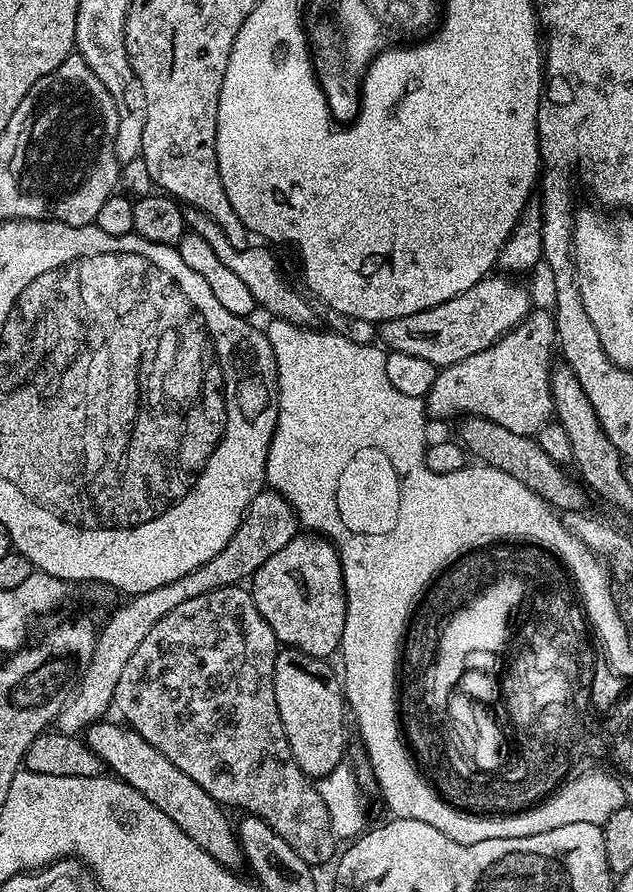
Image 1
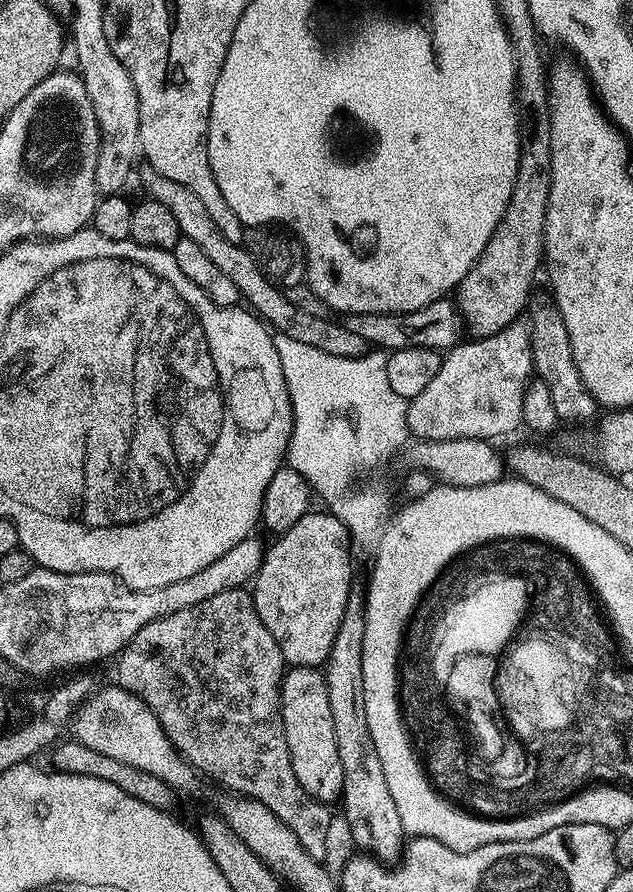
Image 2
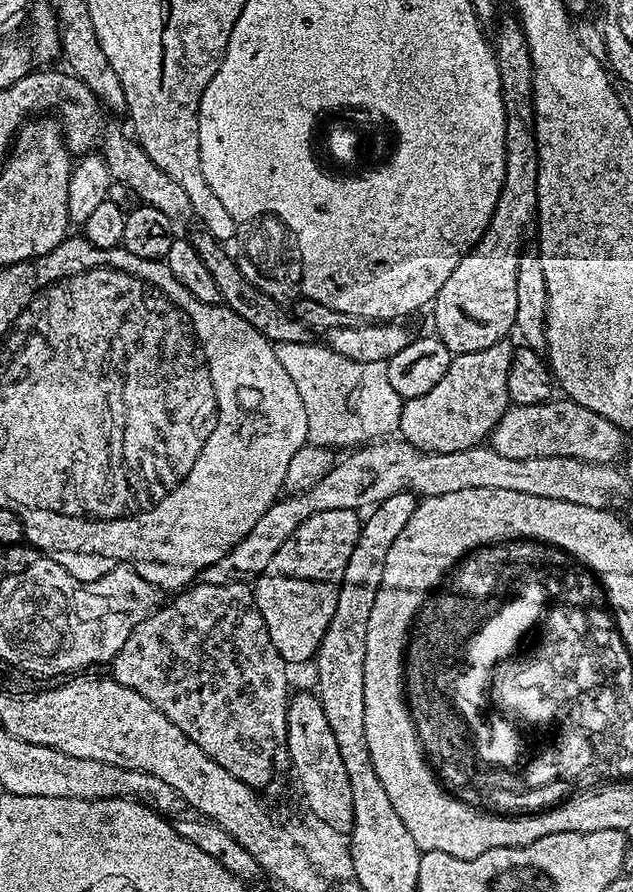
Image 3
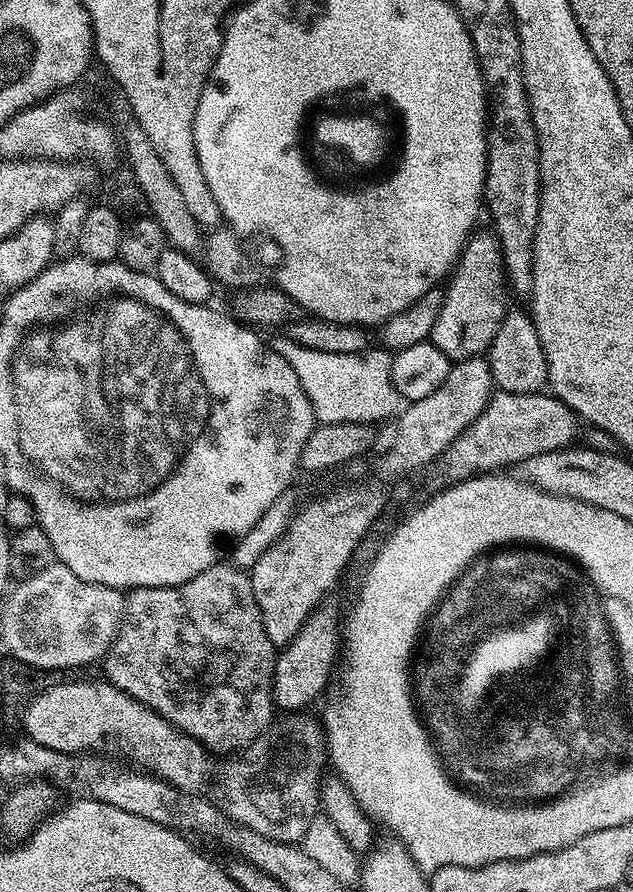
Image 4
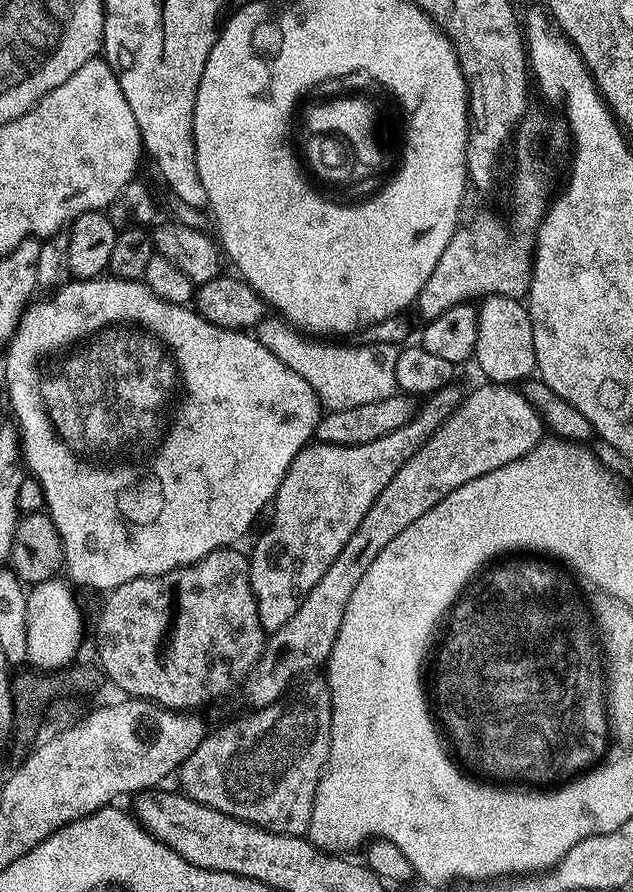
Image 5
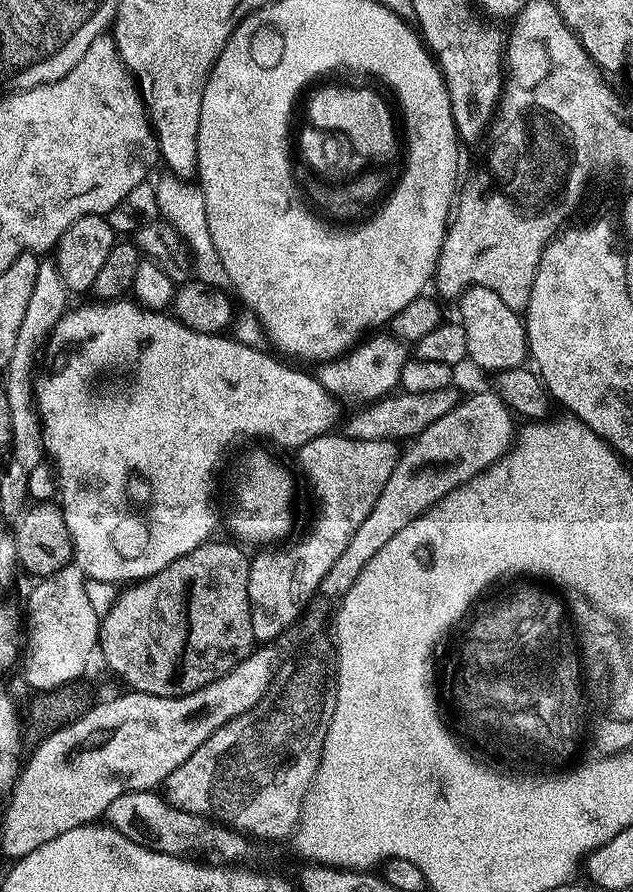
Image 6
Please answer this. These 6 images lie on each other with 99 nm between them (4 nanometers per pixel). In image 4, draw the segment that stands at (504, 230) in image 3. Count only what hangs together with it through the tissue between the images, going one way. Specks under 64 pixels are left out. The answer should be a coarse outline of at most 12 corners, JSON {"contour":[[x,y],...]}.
{"contour":[[495,231],[468,237],[430,343],[453,362],[487,353],[506,315]]}

